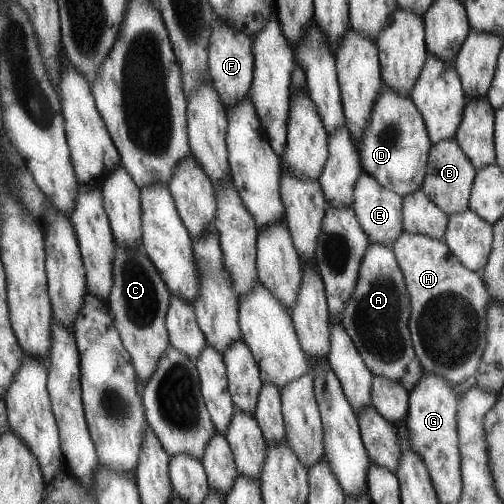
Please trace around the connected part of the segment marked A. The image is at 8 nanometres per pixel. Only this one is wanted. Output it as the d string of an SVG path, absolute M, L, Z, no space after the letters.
M368 242L366 250L361 256L356 276L353 291L342 305L340 324L349 334L367 369L377 377L399 382L405 388L405 391L409 393L420 378L421 366L416 360L409 339L410 297L402 271L397 265L391 248L380 243Z

